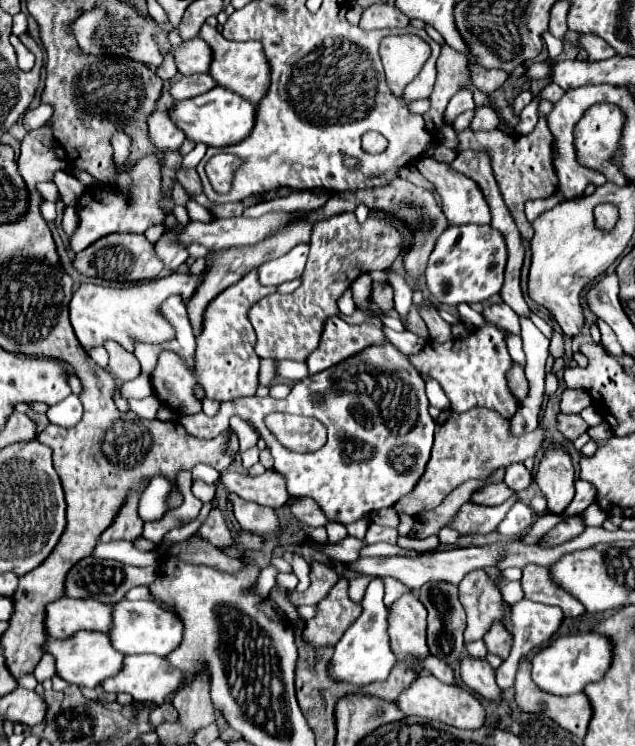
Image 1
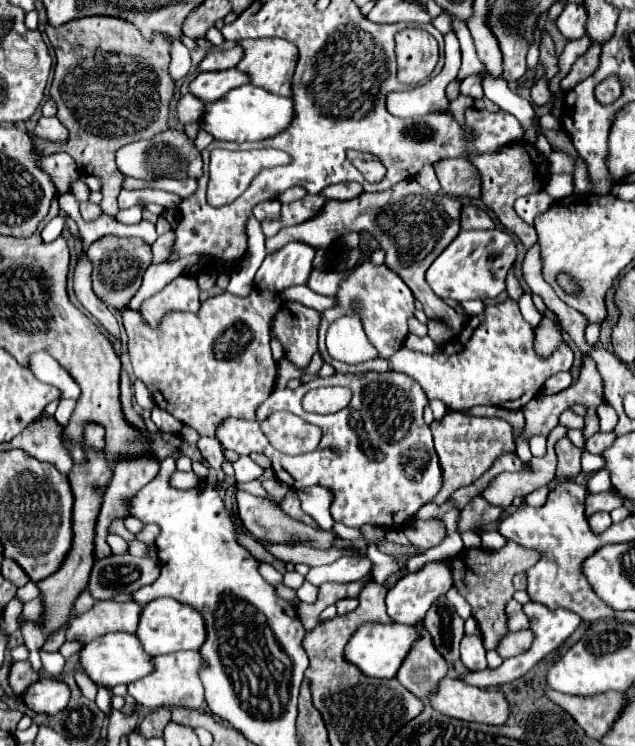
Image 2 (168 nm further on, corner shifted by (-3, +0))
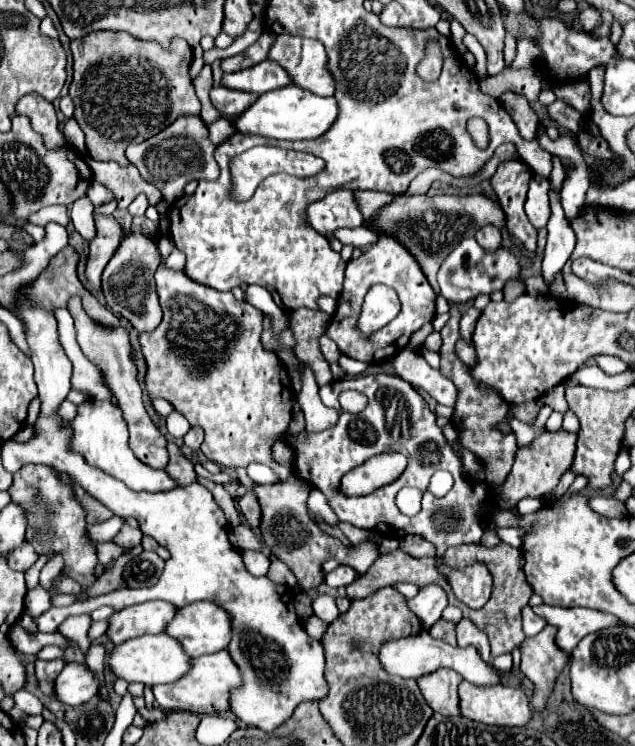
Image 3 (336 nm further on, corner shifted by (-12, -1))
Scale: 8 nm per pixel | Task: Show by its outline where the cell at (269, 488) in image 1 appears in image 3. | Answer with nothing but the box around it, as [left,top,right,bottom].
[70,399,178,493]

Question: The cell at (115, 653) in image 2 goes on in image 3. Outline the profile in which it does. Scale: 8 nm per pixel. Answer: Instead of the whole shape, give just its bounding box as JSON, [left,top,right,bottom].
[108,633,190,685]

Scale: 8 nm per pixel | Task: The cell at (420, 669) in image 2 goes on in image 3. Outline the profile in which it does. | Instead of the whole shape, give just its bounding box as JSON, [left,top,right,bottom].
[416,669,460,715]

